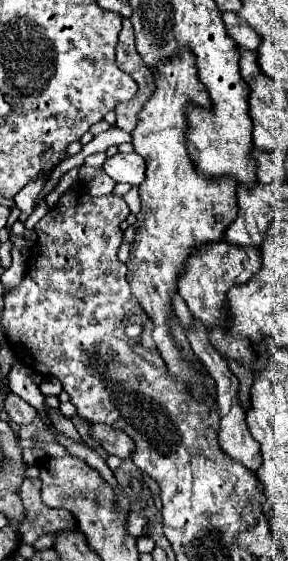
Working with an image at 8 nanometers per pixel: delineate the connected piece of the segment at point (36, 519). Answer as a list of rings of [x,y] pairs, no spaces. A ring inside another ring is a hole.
[[[27,478],[21,484],[21,500],[25,504],[25,520],[17,528],[25,544],[33,544],[39,536],[49,532],[63,532],[75,528],[75,518],[69,510],[53,510],[41,502],[41,478]]]

